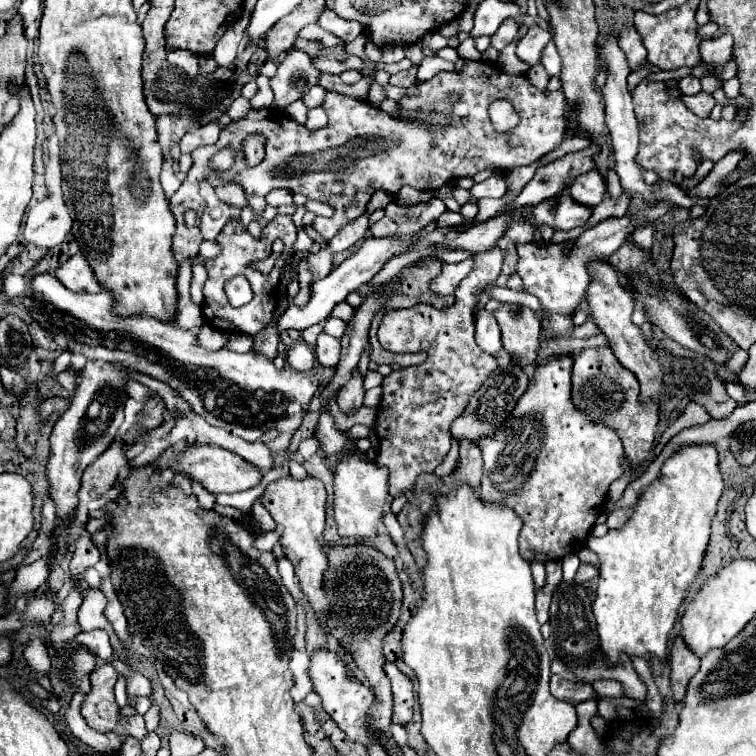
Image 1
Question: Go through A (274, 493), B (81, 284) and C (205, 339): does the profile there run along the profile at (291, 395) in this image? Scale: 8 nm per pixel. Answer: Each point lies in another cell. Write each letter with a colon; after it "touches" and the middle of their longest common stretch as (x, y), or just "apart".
A: apart
B: touches (74, 291)
C: touches (204, 347)

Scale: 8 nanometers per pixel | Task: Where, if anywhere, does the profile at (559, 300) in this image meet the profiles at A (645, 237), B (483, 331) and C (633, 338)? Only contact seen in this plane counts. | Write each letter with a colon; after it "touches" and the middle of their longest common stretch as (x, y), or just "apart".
A: touches (638, 227)
B: apart
C: touches (590, 275)

